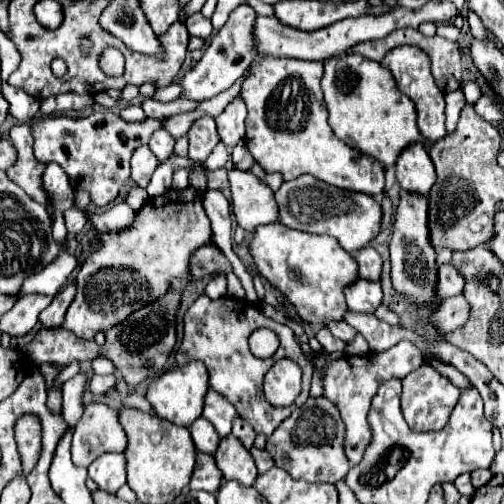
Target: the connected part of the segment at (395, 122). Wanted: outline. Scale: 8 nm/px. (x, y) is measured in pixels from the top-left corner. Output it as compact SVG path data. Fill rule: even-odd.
M344 53L344 55L330 57L328 61L324 61L322 91L324 91L324 101L328 107L328 123L334 129L336 137L346 141L350 147L358 147L360 151L372 155L384 167L394 165L400 151L404 147L408 147L410 143L424 141L418 133L418 127L416 127L416 111L414 111L412 99L398 91L394 75L376 61L370 61L370 59L356 55L356 53Z

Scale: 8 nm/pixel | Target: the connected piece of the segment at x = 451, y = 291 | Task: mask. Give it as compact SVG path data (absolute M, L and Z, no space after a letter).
M452 265L438 267L438 281L436 281L436 297L438 299L460 295L462 287L464 287L464 279L458 273L458 269L454 269Z

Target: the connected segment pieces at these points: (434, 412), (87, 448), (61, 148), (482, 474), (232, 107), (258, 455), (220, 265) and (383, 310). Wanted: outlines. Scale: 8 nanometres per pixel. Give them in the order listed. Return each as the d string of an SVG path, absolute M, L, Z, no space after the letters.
M422 363L422 367L418 367L416 371L408 373L402 379L402 385L404 385L402 397L400 397L402 415L404 415L404 419L412 431L418 431L418 433L438 431L448 423L448 417L450 417L450 413L458 401L460 389L454 387L444 375L440 375L428 363Z
M86 403L72 439L72 459L78 467L88 467L106 451L122 453L126 435L118 423L118 411L104 403Z
M110 109L92 111L86 117L44 117L42 121L32 123L34 135L34 155L42 163L56 161L62 165L66 175L70 177L72 187L86 189L92 201L98 207L104 207L116 199L120 189L128 181L130 173L130 157L132 151L140 145L146 145L150 135L160 129L162 119L148 119L144 123L126 123L120 115Z
M474 469L470 473L470 477L472 477L472 485L478 489L478 487L482 487L484 483L488 483L492 479L492 473L488 469Z
M236 95L234 101L226 105L226 109L222 111L222 115L216 117L218 135L220 135L220 139L228 147L234 147L236 143L242 141L244 119L246 119L246 105L244 105L244 101L242 101L240 95Z
M252 447L252 449L250 449L250 453L252 453L254 461L256 461L258 475L262 475L262 473L266 473L268 469L272 469L272 467L274 467L274 459L268 455L268 451L260 451L260 449Z
M210 243L210 247L200 247L194 253L194 263L190 265L190 271L194 271L194 279L202 279L204 275L224 273L228 267L228 259L220 253L218 247L214 247L214 243Z
M380 305L378 309L376 309L376 313L374 313L378 319L382 319L382 321L386 321L388 325L394 325L394 327L404 327L402 325L402 321L398 319L398 315L394 315L394 311L390 311L386 305Z

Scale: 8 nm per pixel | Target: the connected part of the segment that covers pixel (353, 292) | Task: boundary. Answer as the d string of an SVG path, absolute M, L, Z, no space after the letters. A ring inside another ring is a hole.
M356 279L352 285L344 289L344 297L348 309L354 313L374 313L374 309L382 303L382 289L378 281Z

